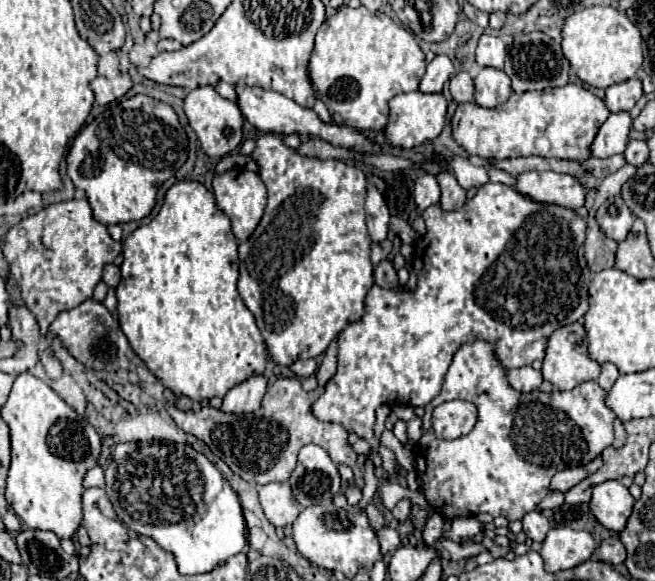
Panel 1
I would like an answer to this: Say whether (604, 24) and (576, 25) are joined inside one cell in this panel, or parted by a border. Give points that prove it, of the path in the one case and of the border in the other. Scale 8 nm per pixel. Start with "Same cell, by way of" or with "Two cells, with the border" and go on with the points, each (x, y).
Same cell, by way of (590, 21)

